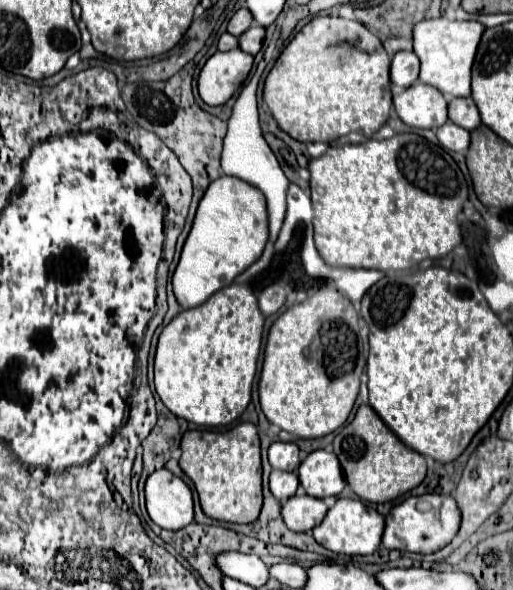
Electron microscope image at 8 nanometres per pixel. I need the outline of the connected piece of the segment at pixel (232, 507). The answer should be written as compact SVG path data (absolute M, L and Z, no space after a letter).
M241 422L227 432L189 430L181 440L181 468L193 480L203 512L221 522L249 524L255 522L263 506L261 490L261 442L257 426Z

